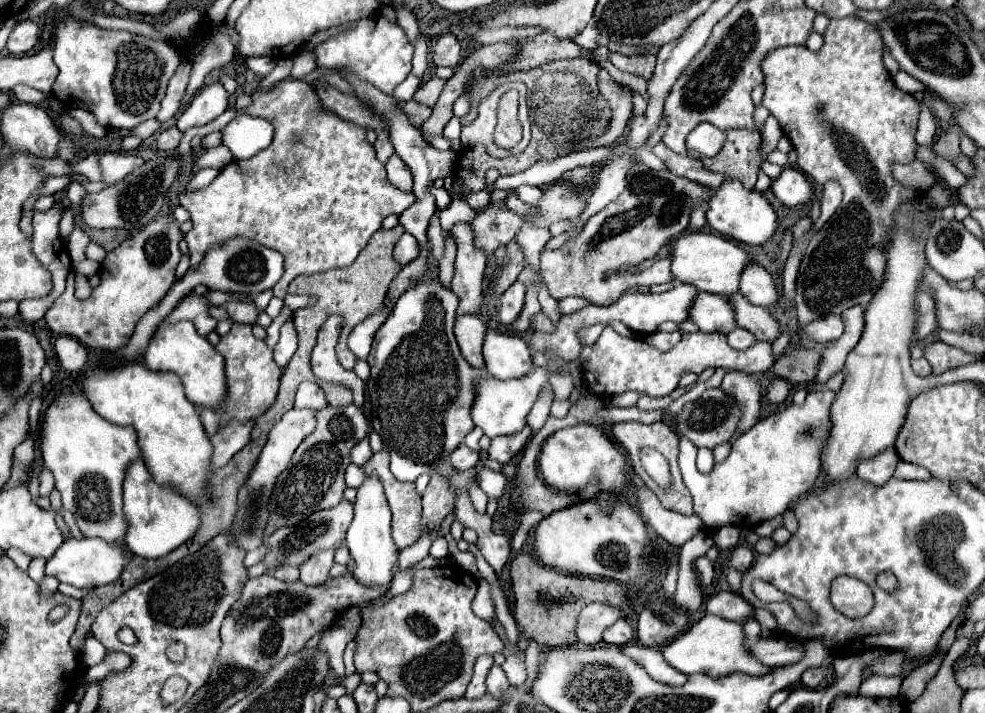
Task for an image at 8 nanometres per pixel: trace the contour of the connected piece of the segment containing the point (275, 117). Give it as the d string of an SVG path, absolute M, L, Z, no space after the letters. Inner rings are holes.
M290 78L282 80L268 92L254 92L252 104L238 110L238 114L242 112L272 120L274 140L256 156L224 166L216 180L206 188L180 194L180 206L190 212L190 220L194 224L184 236L190 248L192 268L196 268L196 264L200 266L200 260L204 260L206 252L216 244L222 244L234 236L254 240L284 254L284 276L272 288L276 298L284 298L288 284L300 274L310 276L316 272L350 266L372 234L382 226L386 216L402 214L410 204L416 202L414 192L404 192L386 178L386 168L378 162L374 146L366 140L366 130L326 110L310 84Z

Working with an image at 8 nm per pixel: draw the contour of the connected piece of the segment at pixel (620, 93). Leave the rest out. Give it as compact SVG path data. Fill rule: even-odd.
M602 70L598 78L600 78L598 80L600 92L610 102L612 108L612 122L604 136L600 136L598 140L582 142L580 146L584 146L584 150L598 148L598 146L614 146L618 138L624 134L628 120L632 118L632 90L624 84L618 84L606 70Z

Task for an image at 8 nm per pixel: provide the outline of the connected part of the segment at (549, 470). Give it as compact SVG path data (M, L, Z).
M578 424L548 436L538 456L538 468L544 482L564 492L578 492L590 482L590 478L598 476L598 480L602 482L602 492L610 490L620 494L626 486L626 472L628 472L626 458L620 452L618 444L614 444L608 436L604 436L604 430L600 426L590 424Z

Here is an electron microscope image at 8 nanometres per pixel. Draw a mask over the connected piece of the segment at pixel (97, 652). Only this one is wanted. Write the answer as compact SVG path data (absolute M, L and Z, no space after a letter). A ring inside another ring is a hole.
M87 636L83 645L82 660L87 667L100 663L105 656L106 649L96 638Z

